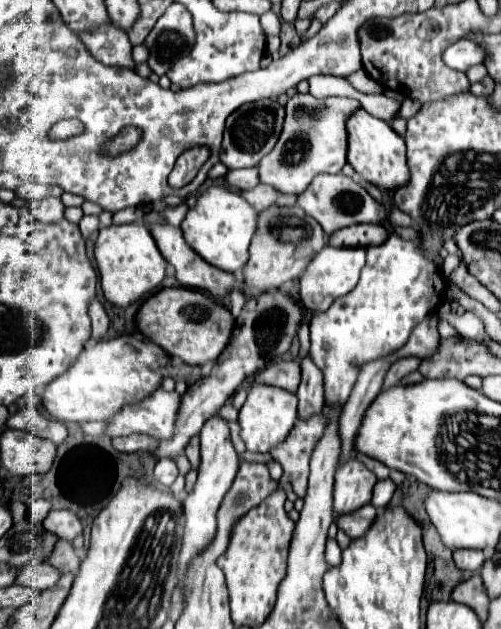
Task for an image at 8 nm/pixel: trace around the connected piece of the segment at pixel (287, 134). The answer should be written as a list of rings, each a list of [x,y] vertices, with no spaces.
[[[327,98],[325,106],[317,106],[311,114],[287,114],[279,142],[257,166],[261,184],[273,186],[279,194],[301,194],[317,174],[339,174],[347,162],[345,116],[357,108],[357,100]]]

